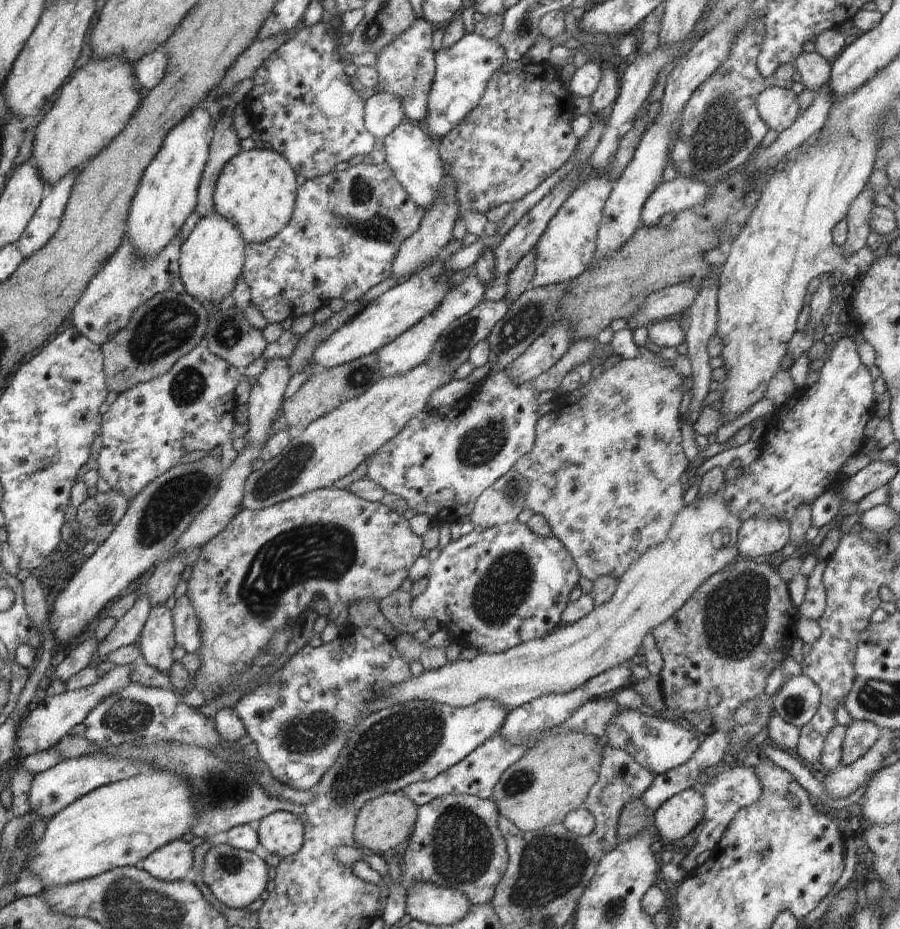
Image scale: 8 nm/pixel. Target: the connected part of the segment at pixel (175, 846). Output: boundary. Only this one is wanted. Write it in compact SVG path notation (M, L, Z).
M188 837L176 839L155 850L135 867L163 881L181 881L191 877L192 851Z

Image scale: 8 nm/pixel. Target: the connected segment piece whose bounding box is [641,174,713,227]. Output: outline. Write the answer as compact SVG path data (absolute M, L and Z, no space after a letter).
M670 174L644 203L641 212L642 227L656 227L659 218L668 212L682 212L705 201L713 184Z

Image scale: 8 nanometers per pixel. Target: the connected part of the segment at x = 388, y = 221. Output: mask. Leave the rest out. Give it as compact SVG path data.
M360 163L345 171L332 171L307 179L297 188L292 220L265 243L248 243L241 277L250 289L253 304L269 324L302 314L312 314L332 299L360 301L364 294L393 273L394 257L406 238L418 230L424 211L415 206L388 163Z

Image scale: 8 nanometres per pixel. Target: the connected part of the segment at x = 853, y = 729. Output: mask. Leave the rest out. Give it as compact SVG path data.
M854 721L847 726L838 768L856 762L879 739L882 729L870 721Z

